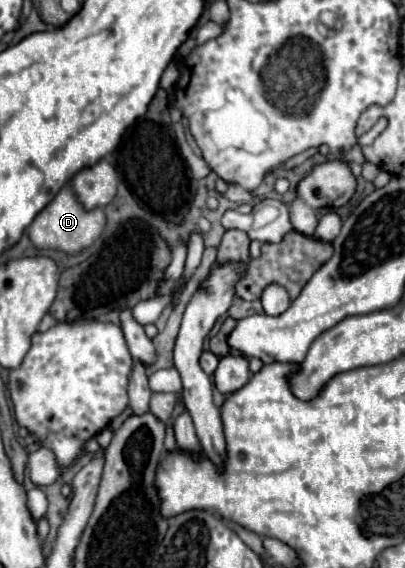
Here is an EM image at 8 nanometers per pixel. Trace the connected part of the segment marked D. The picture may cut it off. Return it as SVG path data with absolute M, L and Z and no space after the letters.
M65 185L55 199L35 217L35 221L29 225L27 233L35 247L39 249L61 249L65 253L77 253L85 247L89 247L103 231L105 227L105 213L101 207L87 211L75 197L71 185Z

